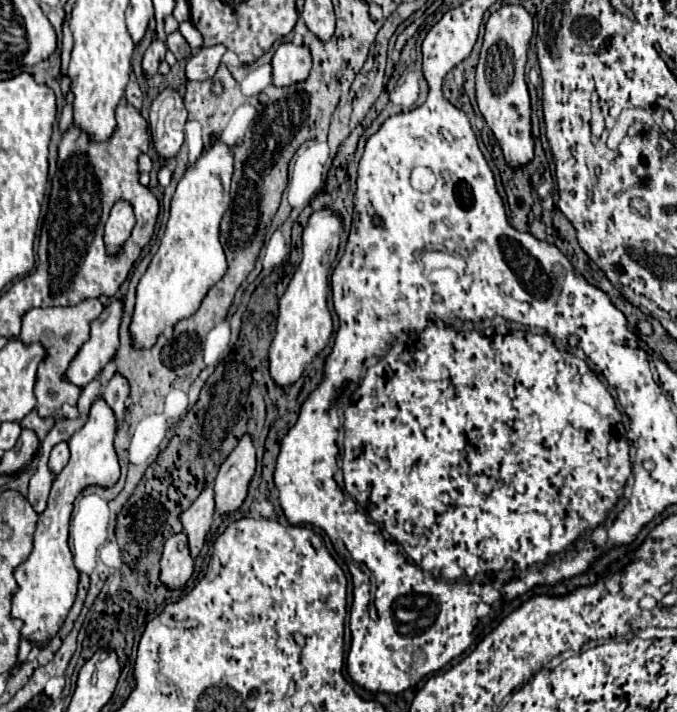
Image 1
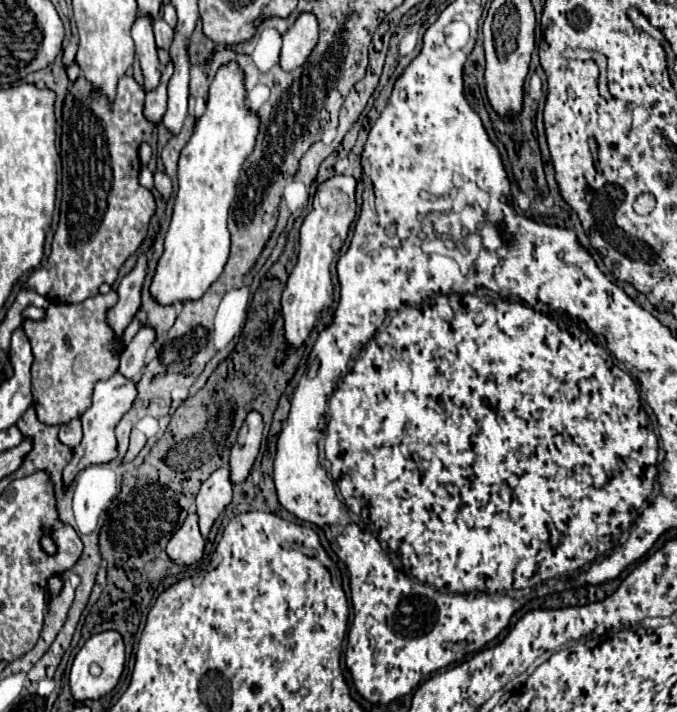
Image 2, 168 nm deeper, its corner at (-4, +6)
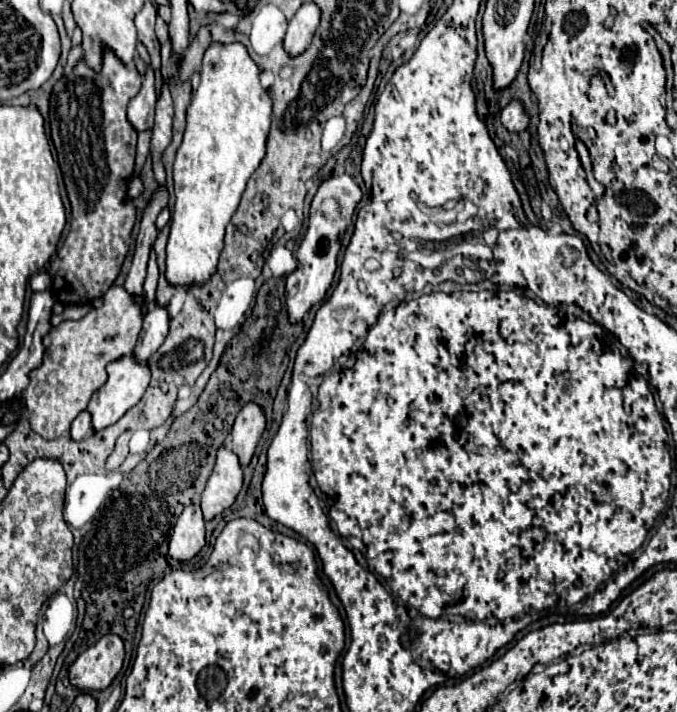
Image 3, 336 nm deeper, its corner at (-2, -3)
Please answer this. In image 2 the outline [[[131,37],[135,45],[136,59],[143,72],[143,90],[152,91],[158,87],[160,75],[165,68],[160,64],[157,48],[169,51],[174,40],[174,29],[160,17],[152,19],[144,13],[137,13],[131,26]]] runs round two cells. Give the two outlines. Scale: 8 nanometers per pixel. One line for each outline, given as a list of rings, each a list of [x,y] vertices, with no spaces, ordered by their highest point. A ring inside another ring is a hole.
[[[137,13],[131,26],[131,37],[135,45],[136,59],[139,60],[143,72],[143,90],[152,91],[158,87],[161,72],[165,68],[160,64],[156,51],[152,17]]]
[[[160,16],[153,19],[153,31],[157,48],[169,51],[174,40],[174,29]]]

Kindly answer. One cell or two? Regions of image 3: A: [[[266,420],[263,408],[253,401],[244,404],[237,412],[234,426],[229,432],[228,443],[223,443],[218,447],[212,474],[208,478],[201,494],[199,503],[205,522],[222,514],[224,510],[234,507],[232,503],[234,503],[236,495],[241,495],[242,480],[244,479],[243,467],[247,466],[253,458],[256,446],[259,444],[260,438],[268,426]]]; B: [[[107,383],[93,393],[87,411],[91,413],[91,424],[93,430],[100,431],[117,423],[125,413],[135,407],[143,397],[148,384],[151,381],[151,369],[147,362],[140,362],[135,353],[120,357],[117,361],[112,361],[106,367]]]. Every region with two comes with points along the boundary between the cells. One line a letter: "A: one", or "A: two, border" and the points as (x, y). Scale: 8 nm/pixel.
A: two, border (227, 444), (236, 455), (243, 466)
B: one

